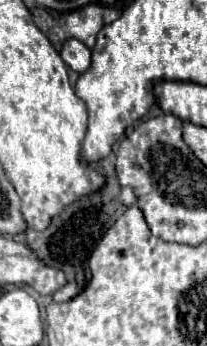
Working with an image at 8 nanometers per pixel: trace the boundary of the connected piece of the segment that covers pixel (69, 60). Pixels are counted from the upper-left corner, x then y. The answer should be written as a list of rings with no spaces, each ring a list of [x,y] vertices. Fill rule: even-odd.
[[[73,38],[63,44],[61,58],[77,74],[83,74],[91,66],[91,50],[83,42],[73,40]]]

